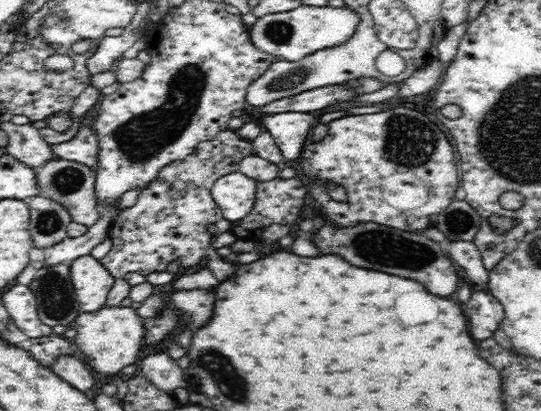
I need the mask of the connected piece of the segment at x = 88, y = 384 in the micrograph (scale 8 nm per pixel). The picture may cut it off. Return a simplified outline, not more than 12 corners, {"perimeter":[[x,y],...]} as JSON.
{"perimeter":[[76,353],[59,355],[50,368],[79,391],[95,385]]}

